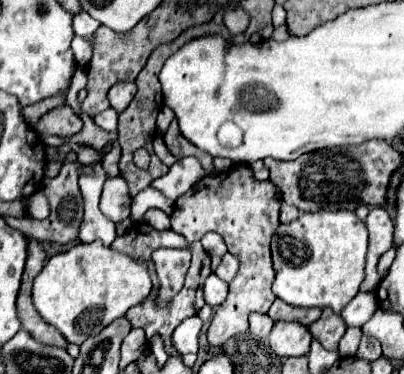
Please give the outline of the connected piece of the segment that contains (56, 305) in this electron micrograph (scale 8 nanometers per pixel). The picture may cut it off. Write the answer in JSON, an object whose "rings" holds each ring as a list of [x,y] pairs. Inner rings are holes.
{"rings":[[[97,240],[91,244],[77,244],[77,246],[69,248],[67,252],[53,256],[43,266],[43,270],[39,272],[39,276],[33,282],[33,304],[35,304],[37,312],[43,316],[43,320],[47,324],[55,326],[67,342],[81,346],[87,340],[87,336],[99,334],[113,320],[125,316],[129,308],[141,304],[151,294],[151,288],[153,288],[153,282],[151,282],[145,260],[135,260],[127,254],[115,252],[115,250],[99,244],[99,240]]]}

